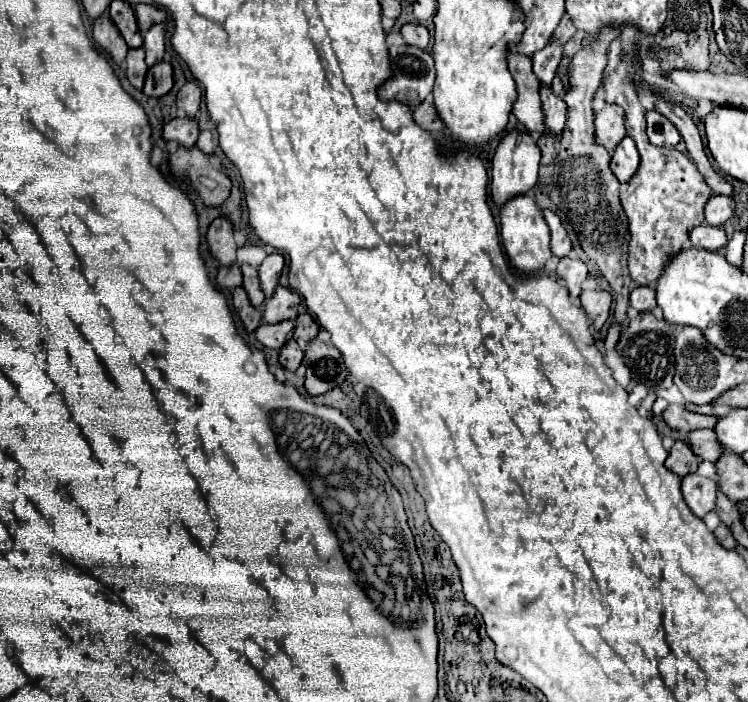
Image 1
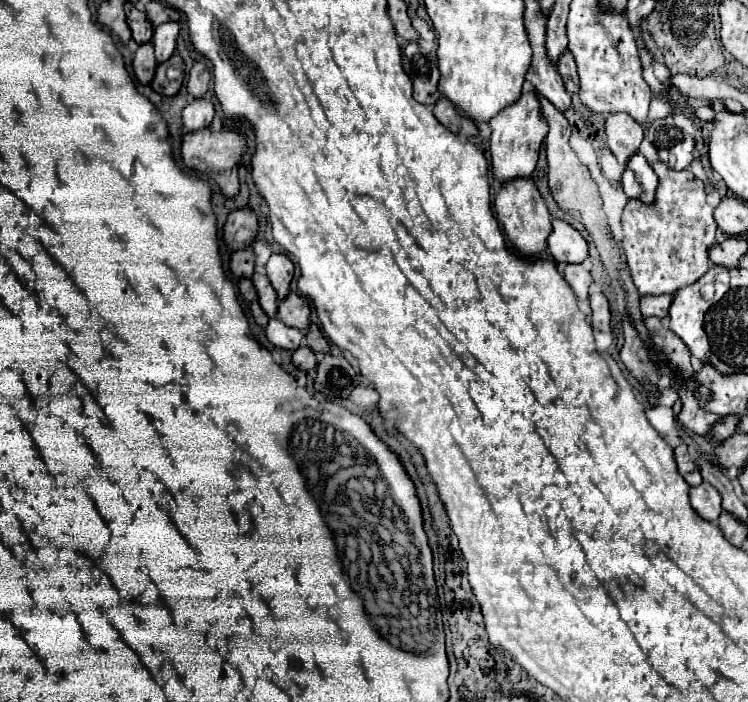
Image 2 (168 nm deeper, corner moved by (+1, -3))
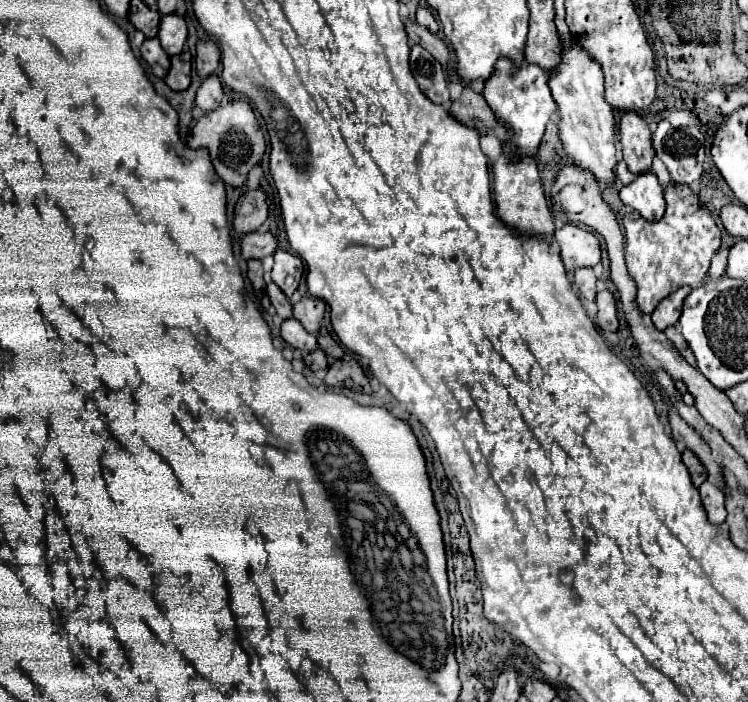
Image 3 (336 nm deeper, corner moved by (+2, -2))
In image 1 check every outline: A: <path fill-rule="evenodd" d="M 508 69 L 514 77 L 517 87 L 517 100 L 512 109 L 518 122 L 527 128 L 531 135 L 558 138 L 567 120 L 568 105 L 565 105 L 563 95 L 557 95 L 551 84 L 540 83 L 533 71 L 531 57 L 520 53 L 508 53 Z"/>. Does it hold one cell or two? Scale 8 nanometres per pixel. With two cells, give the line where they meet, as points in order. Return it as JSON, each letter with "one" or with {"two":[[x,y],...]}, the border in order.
{"A":{"two":[[541,83],[539,97],[547,135]]}}

